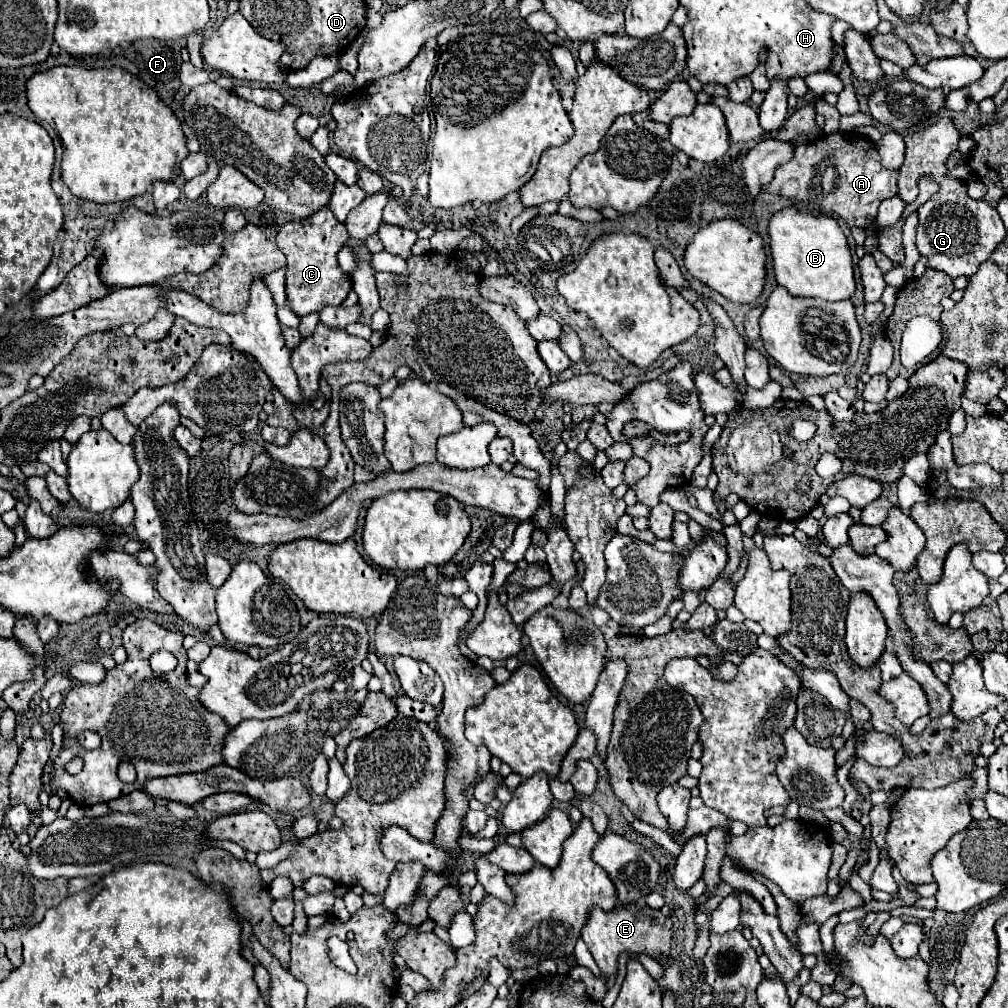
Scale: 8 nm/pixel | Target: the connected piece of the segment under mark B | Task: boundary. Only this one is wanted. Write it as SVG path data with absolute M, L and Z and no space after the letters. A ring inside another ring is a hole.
M791 206L783 208L769 220L769 248L777 284L783 284L793 296L819 296L835 302L855 292L849 244L833 216L813 216Z

